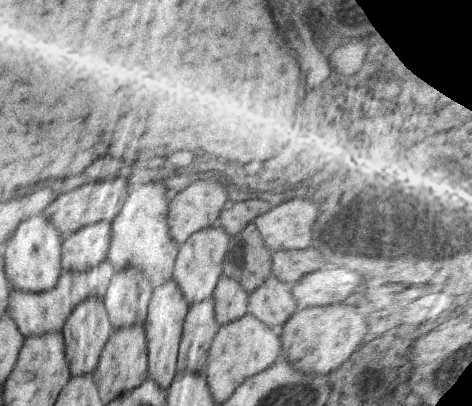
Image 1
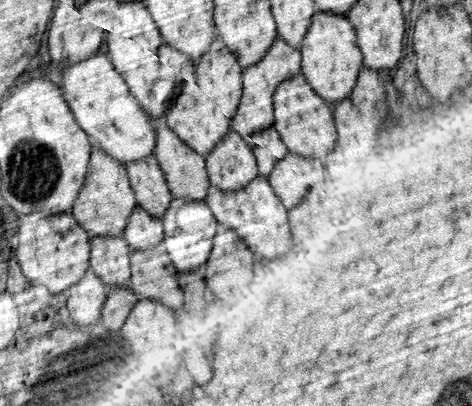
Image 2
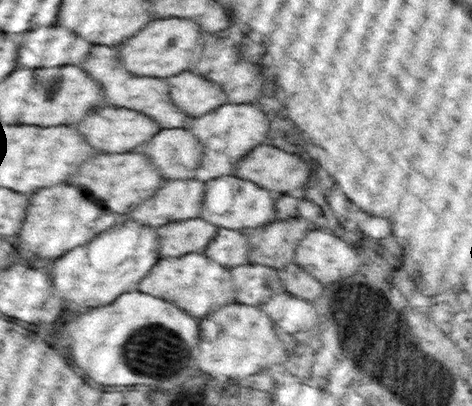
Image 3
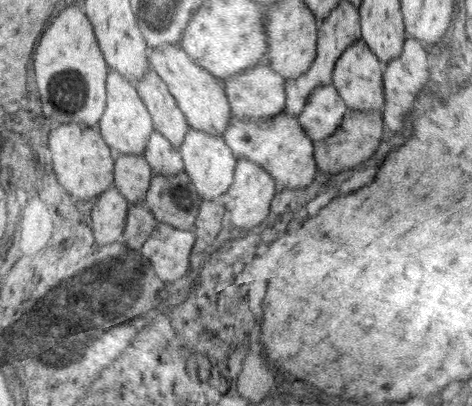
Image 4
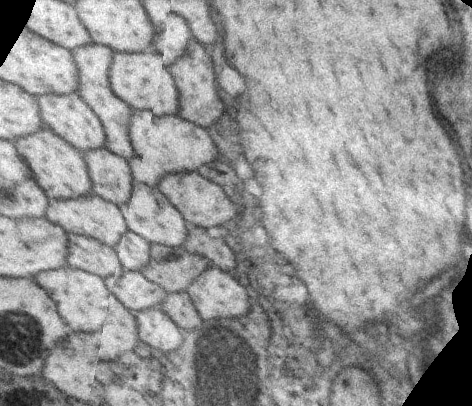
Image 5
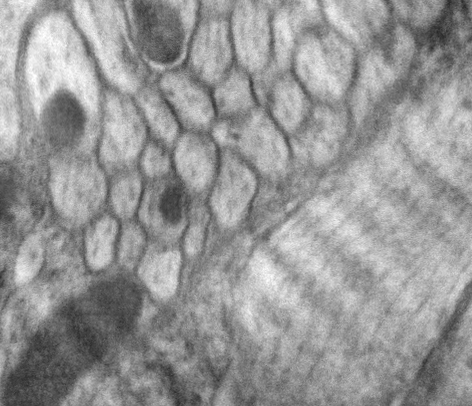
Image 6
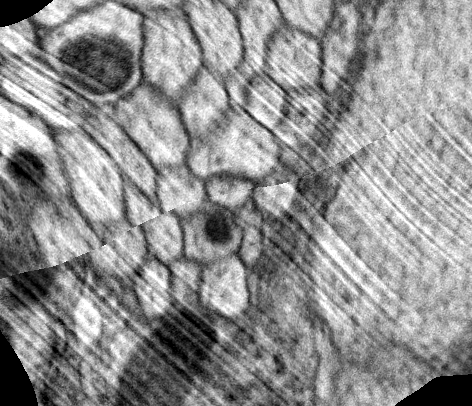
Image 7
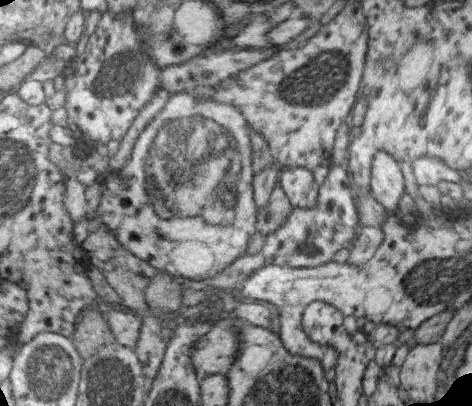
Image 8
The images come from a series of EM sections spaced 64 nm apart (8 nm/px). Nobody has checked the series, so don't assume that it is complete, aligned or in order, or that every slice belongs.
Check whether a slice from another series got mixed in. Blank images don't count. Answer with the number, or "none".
8

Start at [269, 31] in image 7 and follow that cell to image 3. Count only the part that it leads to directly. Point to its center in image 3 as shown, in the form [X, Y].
[151, 94]

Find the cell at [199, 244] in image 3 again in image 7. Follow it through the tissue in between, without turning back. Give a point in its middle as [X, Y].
[133, 163]

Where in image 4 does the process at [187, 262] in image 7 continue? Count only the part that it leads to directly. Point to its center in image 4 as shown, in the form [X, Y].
[141, 222]

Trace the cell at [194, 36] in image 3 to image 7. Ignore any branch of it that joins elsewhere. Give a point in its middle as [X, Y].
[294, 60]

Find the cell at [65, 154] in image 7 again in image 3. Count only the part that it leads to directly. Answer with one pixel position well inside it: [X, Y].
[196, 282]

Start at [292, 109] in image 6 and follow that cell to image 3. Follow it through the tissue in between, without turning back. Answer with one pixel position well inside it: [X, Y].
[195, 92]

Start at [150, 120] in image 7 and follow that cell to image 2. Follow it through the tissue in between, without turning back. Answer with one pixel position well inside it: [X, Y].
[187, 173]

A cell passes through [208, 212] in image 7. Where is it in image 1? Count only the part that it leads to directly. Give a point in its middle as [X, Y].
[247, 258]

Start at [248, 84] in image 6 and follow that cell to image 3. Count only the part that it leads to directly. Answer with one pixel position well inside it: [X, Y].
[178, 152]

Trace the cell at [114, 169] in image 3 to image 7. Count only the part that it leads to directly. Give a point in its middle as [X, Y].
[174, 57]

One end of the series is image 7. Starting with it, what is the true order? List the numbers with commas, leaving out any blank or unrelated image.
7, 6, 4, 1, 5, 2, 3

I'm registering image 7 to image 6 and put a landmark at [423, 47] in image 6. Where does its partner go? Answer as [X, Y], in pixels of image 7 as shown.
[368, 15]

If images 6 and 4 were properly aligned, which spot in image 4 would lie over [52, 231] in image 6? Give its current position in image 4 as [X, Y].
[57, 193]

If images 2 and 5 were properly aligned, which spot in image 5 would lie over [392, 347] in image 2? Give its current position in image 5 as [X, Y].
[371, 123]

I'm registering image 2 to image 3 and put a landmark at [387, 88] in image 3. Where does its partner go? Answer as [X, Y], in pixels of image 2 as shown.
[339, 362]

